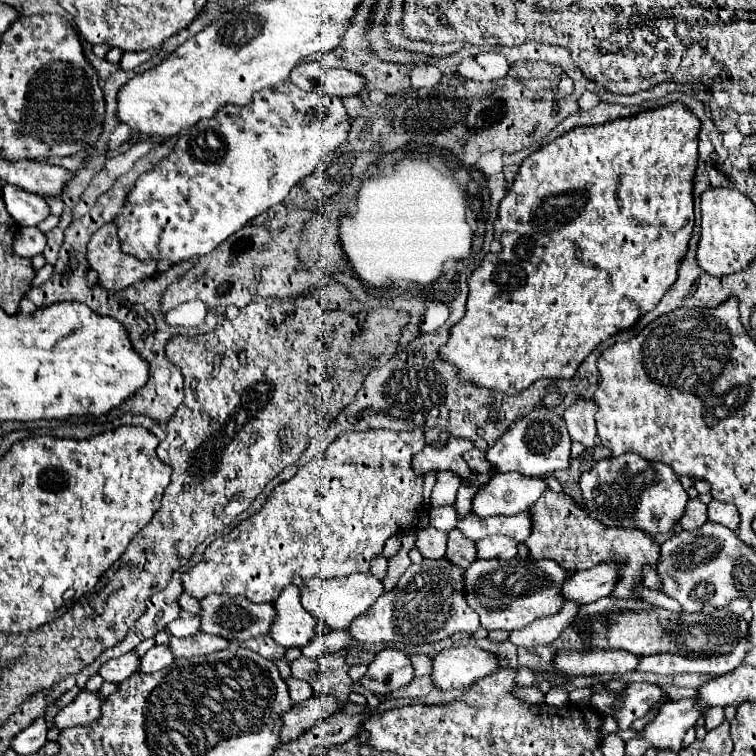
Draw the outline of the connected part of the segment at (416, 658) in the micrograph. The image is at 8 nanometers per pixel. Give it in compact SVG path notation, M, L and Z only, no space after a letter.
M411 655L411 663L415 667L415 675L431 675L431 657L429 655Z

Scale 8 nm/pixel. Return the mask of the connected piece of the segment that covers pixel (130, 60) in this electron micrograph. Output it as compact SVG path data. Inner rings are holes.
M149 49L149 51L135 51L135 53L123 53L123 59L121 59L119 67L121 67L123 71L135 69L135 67L139 67L141 63L149 61L149 59L151 59L155 53L157 53L155 49Z

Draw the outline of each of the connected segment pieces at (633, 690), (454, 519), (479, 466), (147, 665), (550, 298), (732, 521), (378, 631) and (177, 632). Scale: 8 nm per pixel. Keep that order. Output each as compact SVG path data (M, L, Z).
M631 683L627 685L625 693L619 695L619 707L615 713L615 719L619 723L619 729L627 731L635 719L645 717L645 713L655 705L669 703L671 697L667 691L663 691L657 685L649 683Z
M454 505L443 507L431 507L429 511L430 526L448 533L455 528L458 522L458 514Z
M477 447L471 449L471 451L467 451L467 453L463 453L463 459L467 461L469 469L473 469L473 471L477 471L477 473L487 473L487 475L495 475L495 473L497 473L493 467L487 467L485 451L481 451L481 449L477 449Z
M155 645L151 651L147 651L141 657L141 673L155 673L163 667L171 665L175 661L175 655L171 655L171 649L165 645Z
M671 103L667 107L639 113L627 119L615 119L605 125L595 127L575 127L539 151L531 153L519 167L513 185L499 203L499 215L493 223L495 239L501 243L499 253L487 253L483 263L467 279L469 297L463 319L451 327L449 341L439 349L443 361L451 361L457 367L457 379L461 383L473 383L491 391L503 391L507 395L517 395L531 383L543 377L551 379L573 379L585 357L613 333L629 329L641 315L655 309L665 291L677 279L679 259L687 251L687 243L693 231L693 175L697 167L697 133L699 119L691 115L681 103Z
M711 501L711 505L709 505L709 521L721 523L721 525L729 527L731 531L735 531L741 519L739 519L739 513L737 513L737 509L733 505Z
M447 557L441 559L423 559L419 565L411 565L399 585L381 595L367 611L351 623L349 633L359 643L435 643L447 639L461 631L475 631L479 627L479 615L467 607L465 587L463 587L465 569L451 563Z
M185 617L185 619L175 619L173 623L167 625L167 631L175 637L189 637L189 635L195 635L199 633L199 623L201 619L199 617Z

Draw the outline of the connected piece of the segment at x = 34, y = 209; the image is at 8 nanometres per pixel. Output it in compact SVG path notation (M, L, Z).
M3 185L3 203L7 213L19 223L19 225L37 225L43 221L51 211L43 197L23 191L13 185Z

